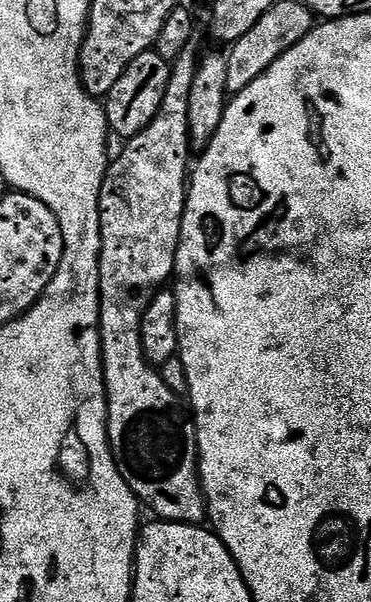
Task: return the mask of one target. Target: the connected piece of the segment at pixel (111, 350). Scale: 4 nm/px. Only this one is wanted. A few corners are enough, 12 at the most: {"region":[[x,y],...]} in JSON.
{"region":[[197,36],[109,162],[106,434],[155,518],[202,525],[194,422],[140,323],[174,277]]}

